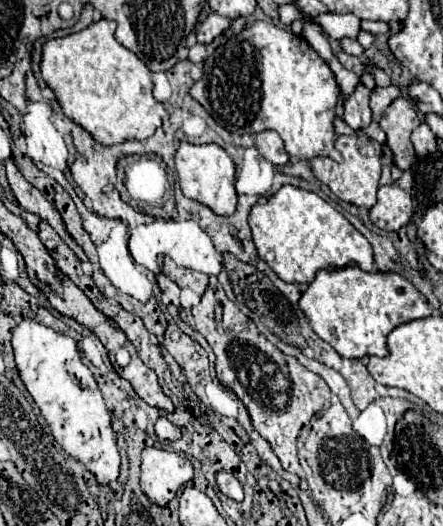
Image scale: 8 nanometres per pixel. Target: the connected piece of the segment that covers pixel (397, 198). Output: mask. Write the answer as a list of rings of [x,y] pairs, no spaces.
[[[396,183],[378,189],[378,201],[370,209],[370,221],[382,231],[398,231],[412,217],[412,197]]]

